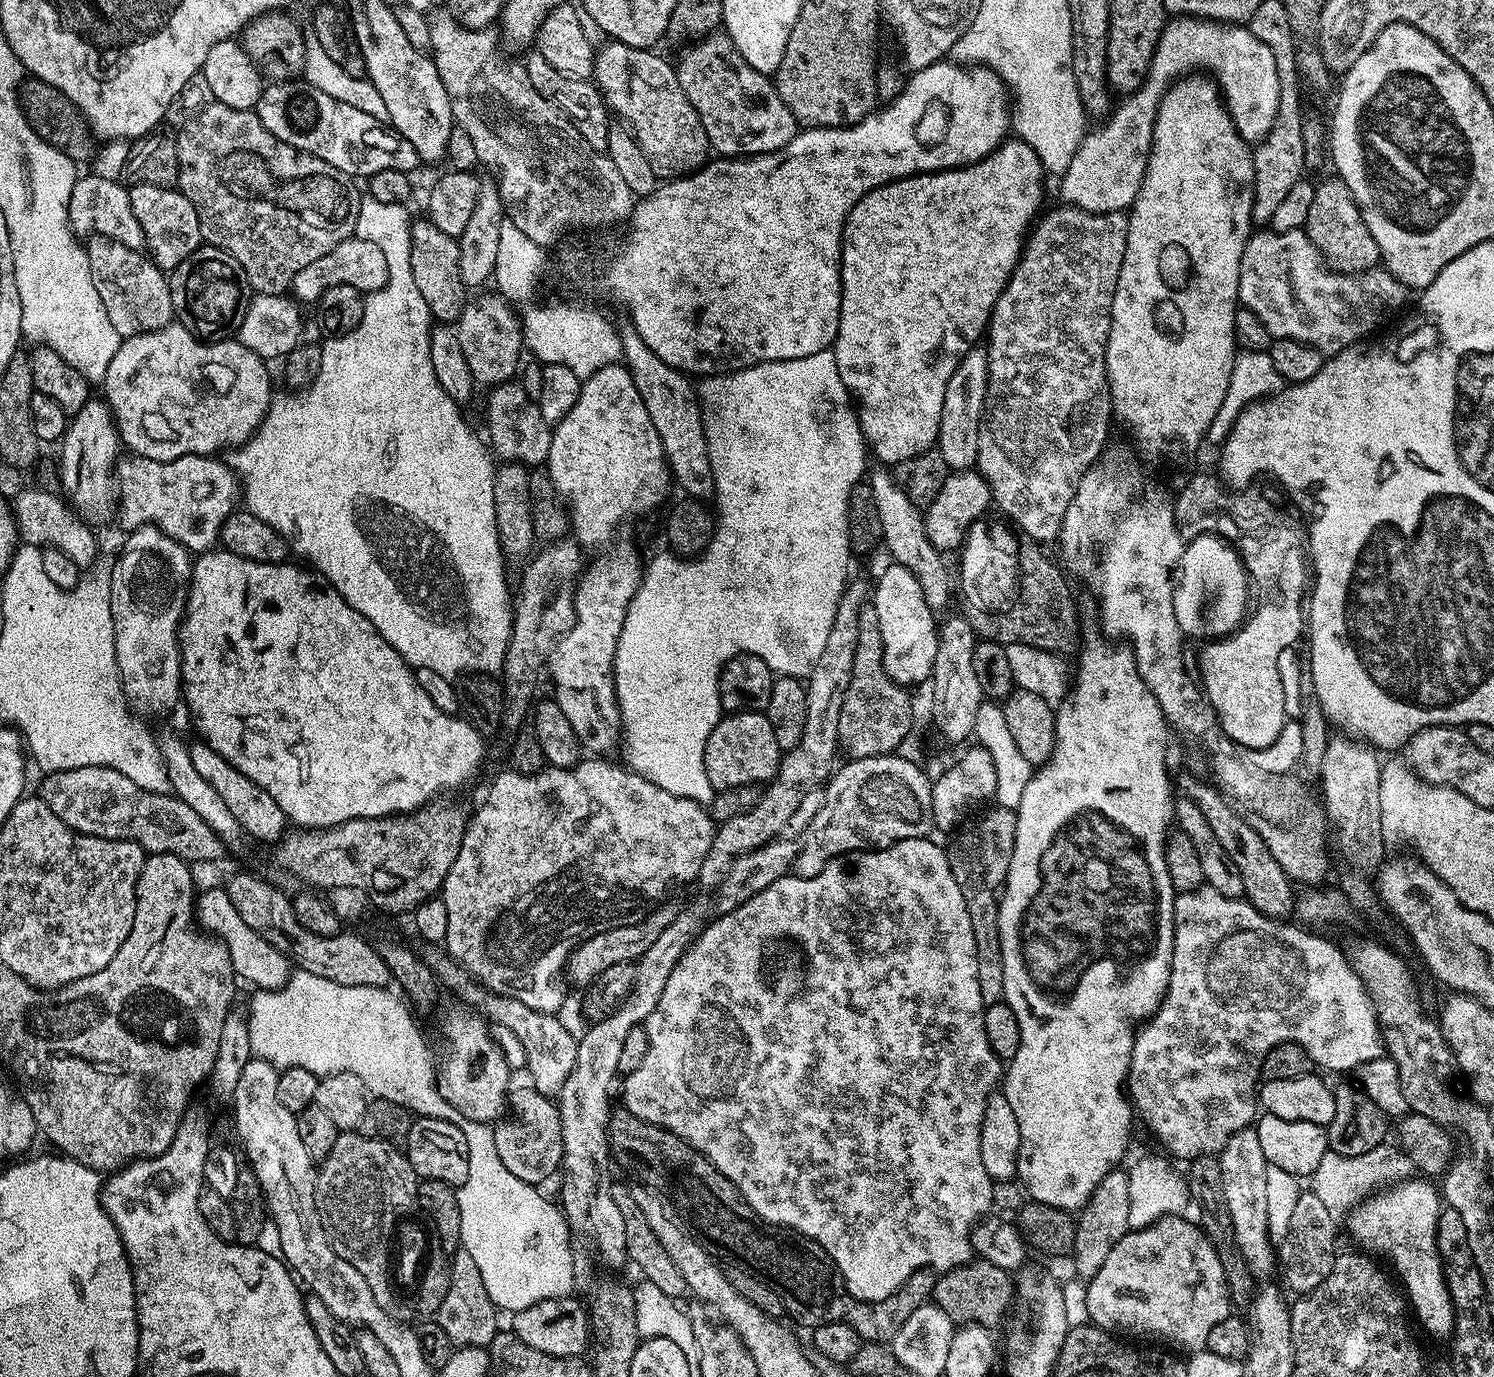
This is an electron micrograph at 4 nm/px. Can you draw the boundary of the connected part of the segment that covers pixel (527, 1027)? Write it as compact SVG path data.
M441 954L434 960L434 971L439 983L448 988L453 988L461 996L463 1003L471 1011L484 1017L489 1025L497 1024L506 1026L515 1037L522 1042L522 1050L526 1050L527 1075L532 1075L531 1087L543 1096L549 1098L559 1097L562 1086L571 1071L574 1070L576 1062L576 1042L577 1037L568 1033L568 1028L559 1019L559 1015L550 1012L538 1012L530 1010L528 1006L522 1006L522 1002L513 1000L510 996L499 996L486 988L481 988L451 956Z

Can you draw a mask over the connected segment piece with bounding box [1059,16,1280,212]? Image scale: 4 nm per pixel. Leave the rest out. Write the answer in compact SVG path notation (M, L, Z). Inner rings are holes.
M1176 16L1164 25L1158 38L1158 46L1154 50L1154 58L1150 62L1148 79L1138 91L1123 101L1120 109L1113 111L1103 121L1101 128L1096 128L1085 135L1078 146L1070 166L1066 169L1060 184L1060 196L1065 205L1084 208L1087 212L1124 212L1131 209L1136 201L1138 190L1142 186L1142 178L1146 174L1146 166L1152 149L1154 122L1158 114L1158 106L1169 88L1181 79L1189 70L1196 70L1199 64L1212 68L1214 77L1221 93L1223 103L1240 132L1241 138L1249 142L1259 142L1270 134L1274 126L1274 118L1278 114L1278 66L1274 62L1274 54L1270 54L1270 46L1255 36L1247 26L1226 24L1219 20L1201 20L1199 16Z

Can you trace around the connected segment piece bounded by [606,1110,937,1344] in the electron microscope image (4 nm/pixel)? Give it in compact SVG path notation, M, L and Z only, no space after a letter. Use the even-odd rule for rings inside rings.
M627 1110L619 1111L613 1111L606 1124L611 1155L612 1152L616 1155L617 1162L626 1171L640 1172L639 1179L663 1193L675 1207L677 1204L685 1208L683 1223L702 1247L707 1252L719 1253L722 1260L724 1255L725 1265L746 1270L746 1274L766 1282L766 1286L782 1298L785 1313L805 1324L805 1329L811 1330L826 1322L842 1322L851 1328L856 1327L861 1341L888 1344L894 1334L902 1330L906 1318L910 1318L918 1306L931 1301L937 1277L931 1268L910 1274L894 1294L874 1303L854 1298L844 1285L840 1271L818 1242L800 1232L793 1232L791 1228L764 1223L764 1219L745 1202L740 1191L698 1150L664 1128L640 1120ZM708 1236L716 1236L716 1244Z

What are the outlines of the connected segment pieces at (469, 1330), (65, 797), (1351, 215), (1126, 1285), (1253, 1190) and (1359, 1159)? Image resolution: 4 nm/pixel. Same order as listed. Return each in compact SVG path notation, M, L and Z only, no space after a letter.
M463 1246L451 1253L450 1263L450 1291L446 1293L446 1299L442 1301L434 1319L442 1326L442 1330L446 1330L446 1335L456 1348L487 1348L498 1331L496 1303L490 1298L490 1294L486 1294L486 1286L482 1282L482 1276L478 1274L478 1266Z
M82 766L74 770L47 773L43 779L38 795L46 802L46 806L50 806L50 810L54 810L54 814L58 814L58 818L62 818L66 826L93 837L97 841L133 840L135 844L139 844L144 849L145 853L169 852L193 865L204 864L207 860L216 860L226 852L225 844L218 834L214 834L214 830L210 830L210 826L206 826L206 822L202 822L202 817L196 811L190 810L186 802L182 802L176 795L168 792L146 790L138 786L138 782L130 782L126 774L113 768Z
M1332 174L1329 180L1319 181L1314 190L1314 203L1310 205L1310 218L1306 218L1303 231L1308 233L1310 242L1320 251L1325 264L1336 272L1365 272L1381 263L1378 242L1366 230L1362 214L1340 177Z
M1183 1215L1167 1216L1145 1228L1131 1229L1109 1247L1112 1249L1108 1253L1103 1253L1098 1274L1087 1281L1085 1288L1088 1289L1084 1292L1087 1319L1095 1327L1125 1337L1157 1340L1160 1343L1157 1345L1180 1354L1195 1354L1207 1349L1211 1328L1230 1314L1228 1284L1214 1246L1200 1224L1184 1219Z
M1249 1126L1234 1134L1218 1153L1222 1172L1223 1193L1229 1206L1238 1250L1248 1263L1249 1270L1256 1278L1268 1278L1278 1268L1278 1252L1266 1226L1266 1166L1268 1160L1262 1154L1255 1127Z
M1390 1142L1374 1147L1367 1154L1346 1156L1329 1150L1318 1162L1318 1168L1310 1177L1310 1190L1325 1204L1332 1216L1340 1218L1349 1213L1359 1203L1363 1203L1372 1193L1382 1187L1400 1183L1415 1173L1410 1158Z

